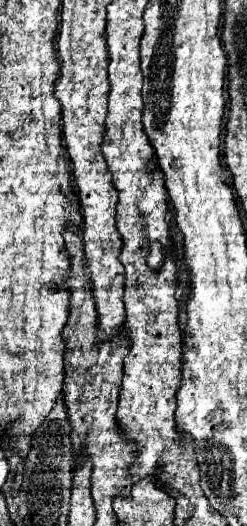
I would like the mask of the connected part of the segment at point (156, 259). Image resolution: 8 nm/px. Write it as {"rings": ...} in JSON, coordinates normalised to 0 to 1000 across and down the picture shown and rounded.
{"rings":[[[648,460],[607,464],[607,487],[599,487],[599,506],[607,510],[640,510],[656,506],[656,490],[664,490],[664,471]]]}

